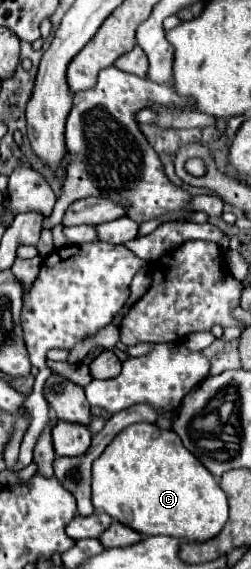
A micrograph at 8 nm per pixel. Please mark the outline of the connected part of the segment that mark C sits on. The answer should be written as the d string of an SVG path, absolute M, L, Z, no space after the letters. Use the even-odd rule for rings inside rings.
M133 424L125 428L93 464L93 506L113 516L117 522L145 536L173 536L187 542L205 542L223 530L229 510L227 496L219 482L181 446L173 430L161 430L155 424Z

